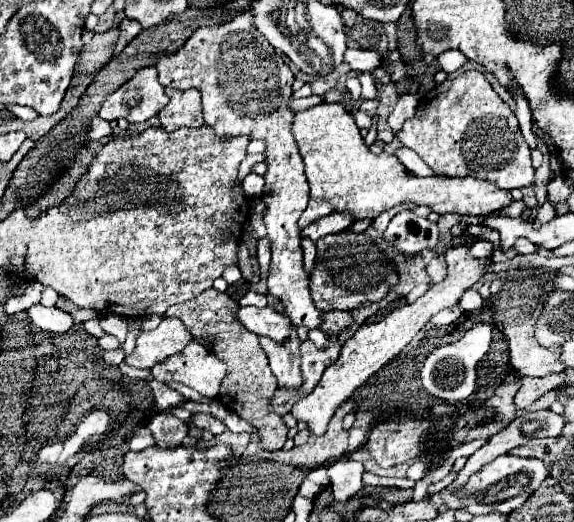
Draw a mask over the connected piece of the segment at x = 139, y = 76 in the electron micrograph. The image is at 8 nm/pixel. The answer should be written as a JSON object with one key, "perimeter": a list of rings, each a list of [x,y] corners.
{"perimeter":[[[153,66],[141,68],[131,80],[121,84],[113,94],[103,102],[99,116],[107,122],[125,118],[131,124],[139,124],[157,116],[163,106],[167,106],[165,88],[157,80]]]}

